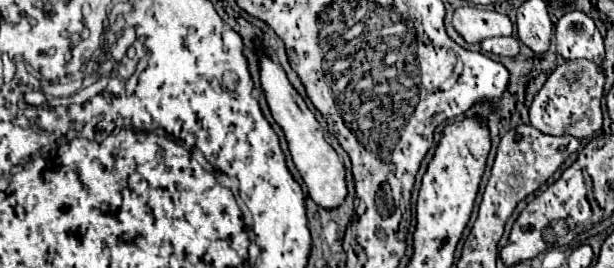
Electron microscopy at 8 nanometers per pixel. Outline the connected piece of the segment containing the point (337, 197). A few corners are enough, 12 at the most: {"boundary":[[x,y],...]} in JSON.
{"boundary":[[260,60],[270,112],[322,208],[348,194],[346,170],[280,64]]}

